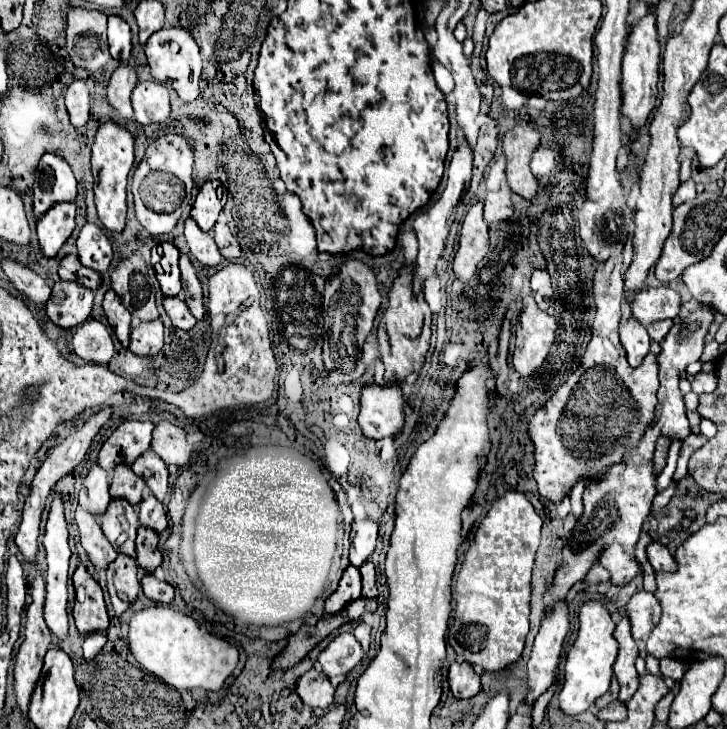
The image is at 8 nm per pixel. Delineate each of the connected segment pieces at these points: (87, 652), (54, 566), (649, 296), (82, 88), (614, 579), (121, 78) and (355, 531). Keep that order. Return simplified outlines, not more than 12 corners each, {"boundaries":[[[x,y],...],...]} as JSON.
{"boundaries":[[[106,634],[84,638],[84,660],[90,662],[106,644]],[[54,496],[46,532],[46,624],[68,636],[68,524]],[[668,286],[634,296],[632,316],[642,326],[678,316],[680,296]],[[74,80],[66,90],[66,110],[74,128],[90,120],[86,82]],[[618,544],[602,556],[610,582],[628,584],[638,574],[638,562],[628,558]],[[118,66],[108,80],[106,100],[126,120],[134,114],[130,94],[136,72]],[[364,518],[350,530],[350,564],[360,568],[376,548],[378,526]]]}

